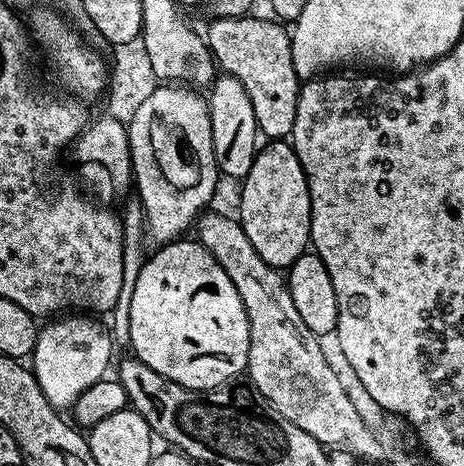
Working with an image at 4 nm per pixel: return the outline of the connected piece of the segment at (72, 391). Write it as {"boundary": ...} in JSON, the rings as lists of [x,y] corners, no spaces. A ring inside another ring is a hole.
{"boundary":[[[70,314],[67,316],[62,316],[56,319],[53,319],[52,321],[49,321],[47,324],[48,326],[44,327],[44,325],[39,329],[39,332],[37,333],[36,338],[36,344],[35,344],[35,350],[32,355],[32,369],[36,376],[37,382],[39,382],[39,388],[42,390],[42,392],[45,394],[46,398],[56,409],[58,410],[65,410],[64,408],[71,409],[75,403],[78,397],[81,396],[86,390],[90,388],[94,384],[94,382],[98,382],[102,380],[107,375],[107,368],[110,364],[110,360],[112,358],[112,350],[114,351],[114,343],[113,339],[111,337],[111,333],[107,330],[107,327],[104,325],[104,327],[96,320],[95,317],[86,315],[86,314]]]}

